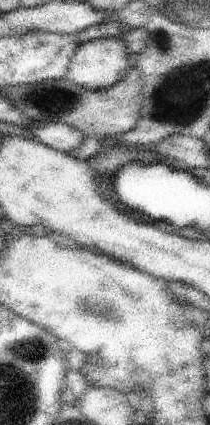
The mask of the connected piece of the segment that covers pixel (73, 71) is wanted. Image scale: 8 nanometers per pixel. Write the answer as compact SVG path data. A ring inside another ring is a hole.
M100 37L81 43L70 63L68 77L82 88L106 90L118 84L134 65L135 58L129 53L125 42L114 37Z

